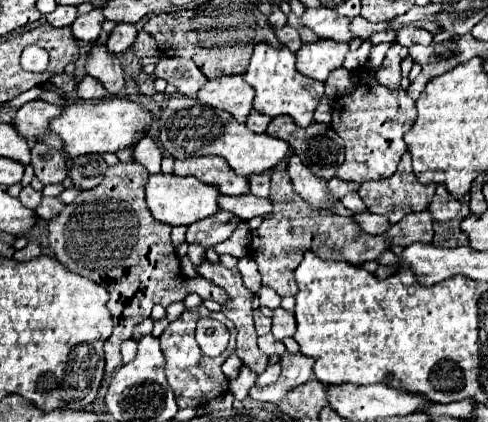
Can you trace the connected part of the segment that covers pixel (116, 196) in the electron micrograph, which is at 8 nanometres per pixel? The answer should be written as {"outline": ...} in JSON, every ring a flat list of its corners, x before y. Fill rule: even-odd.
{"outline":[[136,160,118,162,116,166,108,168,106,178,96,188,82,190,74,202,66,204,48,222,48,244,56,260,62,262,70,272,86,276,92,282,106,286,110,292,108,310,112,314,114,332,104,342,106,374,122,366,120,344,132,338,136,324,150,318,154,304,166,308,172,302,184,302,188,294,198,294,202,300,208,298,218,304,228,302,228,294,224,294,224,290,212,282,201,276,188,278,182,274,180,260,170,240,172,226,156,222,146,206,144,186,148,176,148,170],[106,202,120,202,120,206,116,210,106,210]]}

